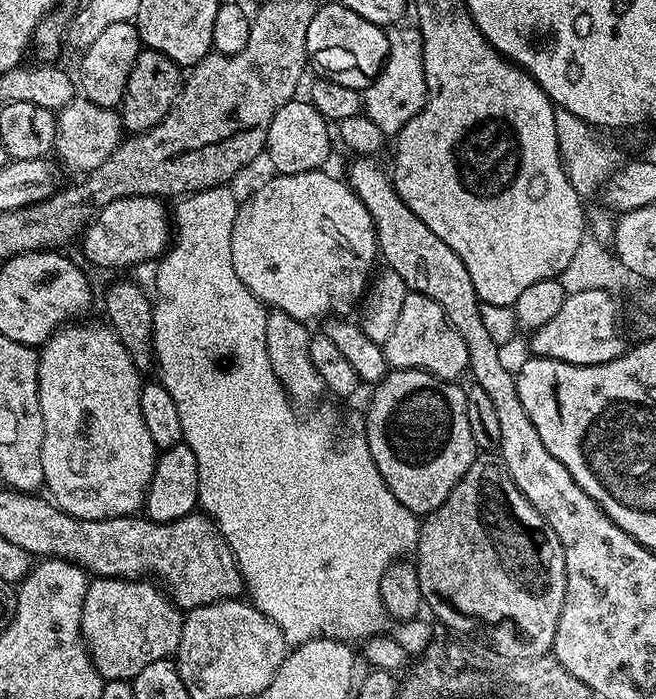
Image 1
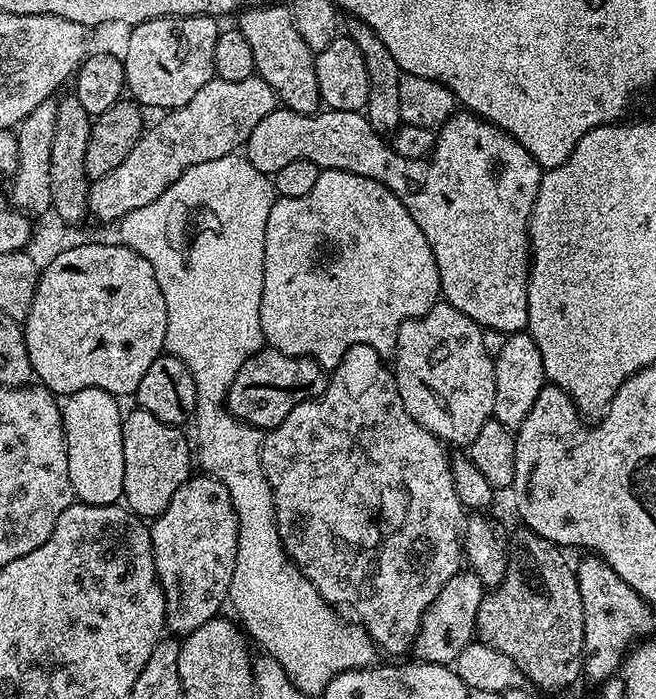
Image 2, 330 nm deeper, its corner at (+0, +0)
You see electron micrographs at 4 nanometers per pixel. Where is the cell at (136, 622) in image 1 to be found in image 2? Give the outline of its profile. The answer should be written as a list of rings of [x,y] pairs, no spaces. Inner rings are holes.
[[[193,474],[174,490],[170,506],[150,527],[156,576],[168,599],[167,627],[183,638],[207,620],[217,619],[216,611],[225,607],[228,599],[240,537],[232,499],[222,482],[207,474]]]

